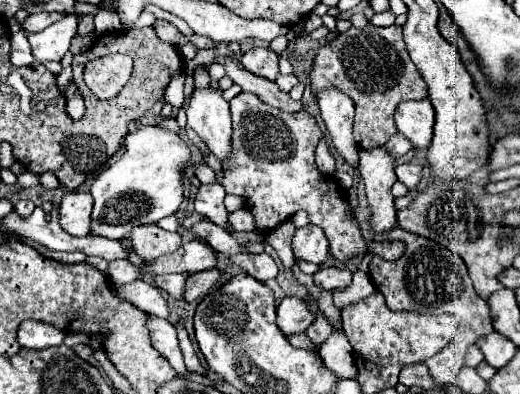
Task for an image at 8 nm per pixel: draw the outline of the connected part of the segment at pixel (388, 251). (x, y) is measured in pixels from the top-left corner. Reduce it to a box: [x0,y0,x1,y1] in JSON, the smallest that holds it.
[221,93,405,263]

